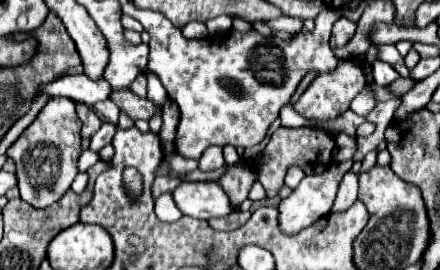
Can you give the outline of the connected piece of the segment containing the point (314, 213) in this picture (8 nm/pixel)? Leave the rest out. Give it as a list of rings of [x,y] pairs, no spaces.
[[[347,160],[345,163],[339,163],[339,165],[331,165],[327,171],[319,173],[319,175],[307,175],[303,177],[303,181],[299,183],[299,187],[287,197],[281,201],[279,205],[279,225],[283,229],[283,233],[287,235],[293,235],[297,231],[301,231],[303,227],[311,225],[313,221],[321,219],[323,215],[329,215],[333,203],[335,203],[335,197],[337,197],[337,191],[339,191],[339,183],[343,179],[343,175],[352,168],[354,161]]]

